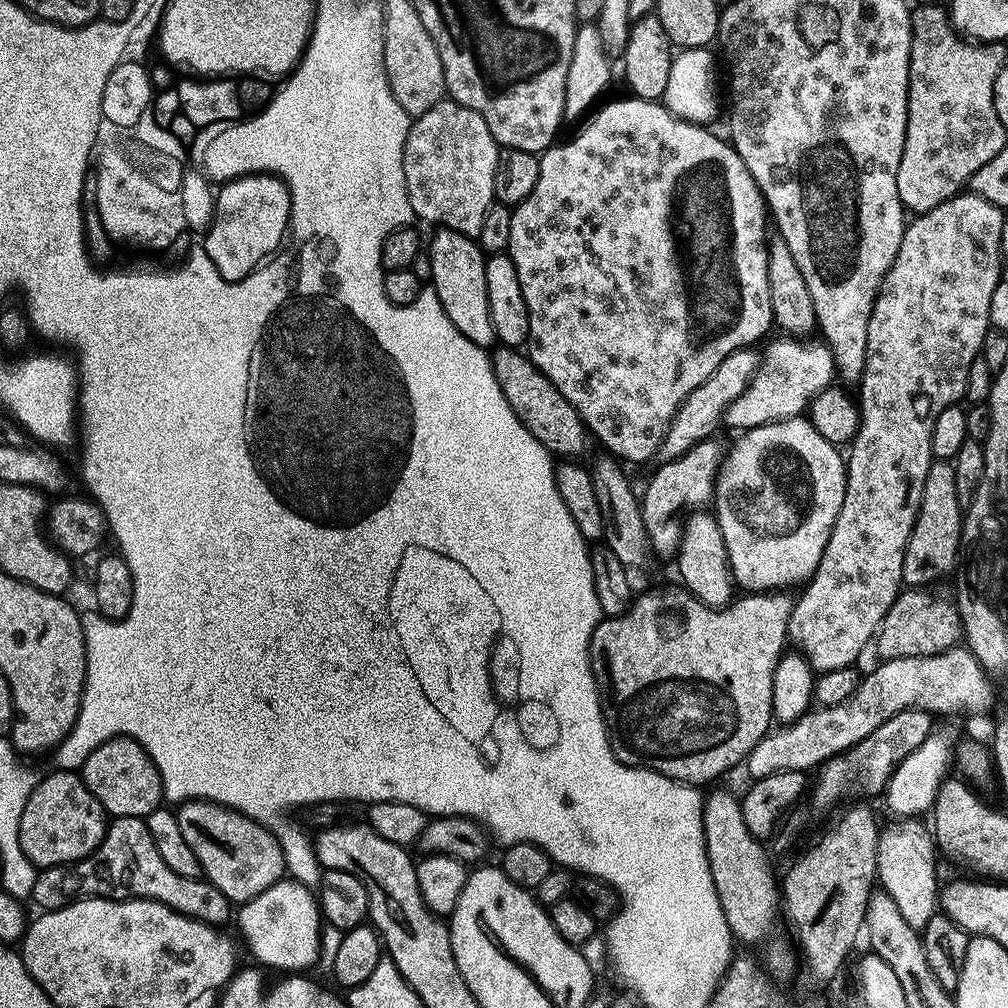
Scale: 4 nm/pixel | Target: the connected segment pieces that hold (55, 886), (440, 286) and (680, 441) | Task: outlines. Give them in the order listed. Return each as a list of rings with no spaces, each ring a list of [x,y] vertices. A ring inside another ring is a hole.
[[[117,816],[107,825],[107,832],[101,844],[89,856],[72,864],[55,865],[36,873],[31,903],[37,904],[37,909],[53,912],[77,898],[101,896],[104,900],[157,900],[160,904],[170,906],[184,916],[192,916],[204,924],[224,926],[224,923],[233,915],[233,905],[212,884],[203,878],[182,878],[182,874],[174,874],[162,854],[158,854],[158,846],[154,846],[154,838],[150,838],[147,823],[138,816]]]
[[[437,227],[432,241],[427,241],[426,252],[433,271],[431,287],[435,288],[446,310],[446,318],[470,338],[478,347],[488,350],[497,343],[496,331],[490,322],[490,302],[486,298],[486,253],[473,237],[458,234],[449,228]]]
[[[755,347],[737,348],[726,358],[722,358],[722,363],[718,365],[718,370],[702,382],[688,395],[680,404],[672,418],[672,423],[668,425],[668,432],[664,435],[664,440],[660,444],[658,456],[661,461],[677,460],[686,450],[690,450],[698,442],[715,437],[716,427],[721,427],[724,411],[734,403],[746,390],[746,386],[754,378],[756,367],[760,365],[761,353],[755,352]]]

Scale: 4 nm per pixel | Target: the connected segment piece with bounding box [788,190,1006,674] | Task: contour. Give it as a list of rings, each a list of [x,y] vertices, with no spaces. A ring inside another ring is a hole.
[[[968,190],[958,196],[952,196],[946,202],[934,206],[934,210],[919,213],[916,220],[904,229],[902,246],[886,274],[886,278],[880,284],[880,292],[876,295],[876,301],[870,314],[870,326],[866,334],[866,362],[864,363],[864,375],[861,376],[858,385],[858,407],[860,409],[860,428],[856,432],[856,438],[850,445],[850,451],[846,456],[846,479],[844,481],[844,501],[840,507],[838,518],[832,527],[830,538],[826,542],[826,550],[818,562],[816,572],[811,580],[803,585],[804,593],[795,597],[792,613],[788,619],[788,640],[791,643],[800,644],[799,651],[805,660],[812,665],[817,673],[825,673],[836,668],[847,668],[855,665],[859,651],[867,644],[873,643],[878,629],[884,620],[884,615],[890,610],[892,603],[902,591],[904,575],[904,551],[906,542],[912,533],[912,527],[916,521],[916,511],[920,509],[922,498],[922,486],[926,482],[926,474],[930,470],[932,461],[932,431],[936,416],[942,414],[951,404],[960,404],[965,399],[964,391],[970,374],[970,362],[980,355],[980,347],[990,331],[990,300],[994,295],[995,287],[1001,282],[1000,239],[1002,238],[1003,220],[1006,217],[1005,209],[994,206],[994,202],[986,202],[986,198],[976,195]]]

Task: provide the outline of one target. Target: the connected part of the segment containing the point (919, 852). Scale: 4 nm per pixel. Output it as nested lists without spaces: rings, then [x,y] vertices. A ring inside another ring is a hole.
[[[905,817],[893,821],[887,827],[884,826],[880,831],[879,842],[876,844],[876,872],[877,881],[881,889],[888,892],[894,902],[898,905],[898,910],[902,913],[902,918],[913,926],[917,931],[923,931],[926,923],[936,915],[939,905],[938,872],[933,860],[936,855],[936,847],[933,833],[929,825],[923,819],[915,817]]]

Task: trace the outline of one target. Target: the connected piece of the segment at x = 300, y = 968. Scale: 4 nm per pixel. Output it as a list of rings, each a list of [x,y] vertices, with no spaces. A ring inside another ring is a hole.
[[[282,878],[274,886],[264,890],[258,898],[252,898],[250,903],[241,905],[236,912],[237,918],[257,963],[282,970],[281,972],[304,972],[319,961],[322,917],[319,903],[307,885]]]

